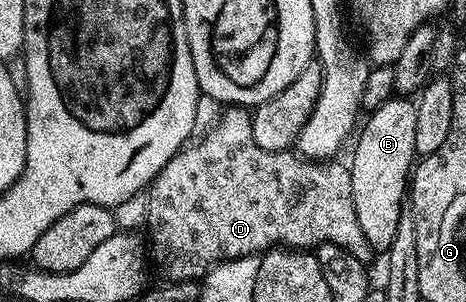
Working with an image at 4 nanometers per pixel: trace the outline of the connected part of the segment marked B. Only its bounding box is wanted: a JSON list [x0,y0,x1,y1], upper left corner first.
[348,97,418,253]

